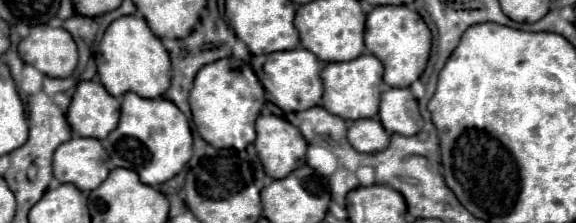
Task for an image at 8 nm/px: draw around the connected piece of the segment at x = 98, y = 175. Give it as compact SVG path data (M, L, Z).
M72 137L54 151L54 177L60 183L72 183L80 191L96 189L108 177L110 169L112 161L108 159L108 153L104 151L102 143L92 137Z

